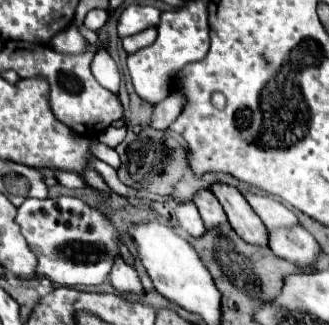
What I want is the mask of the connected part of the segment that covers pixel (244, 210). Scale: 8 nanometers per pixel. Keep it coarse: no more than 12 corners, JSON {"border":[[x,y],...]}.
{"border":[[213,183],[231,227],[251,245],[267,245],[267,227],[239,189]]}

